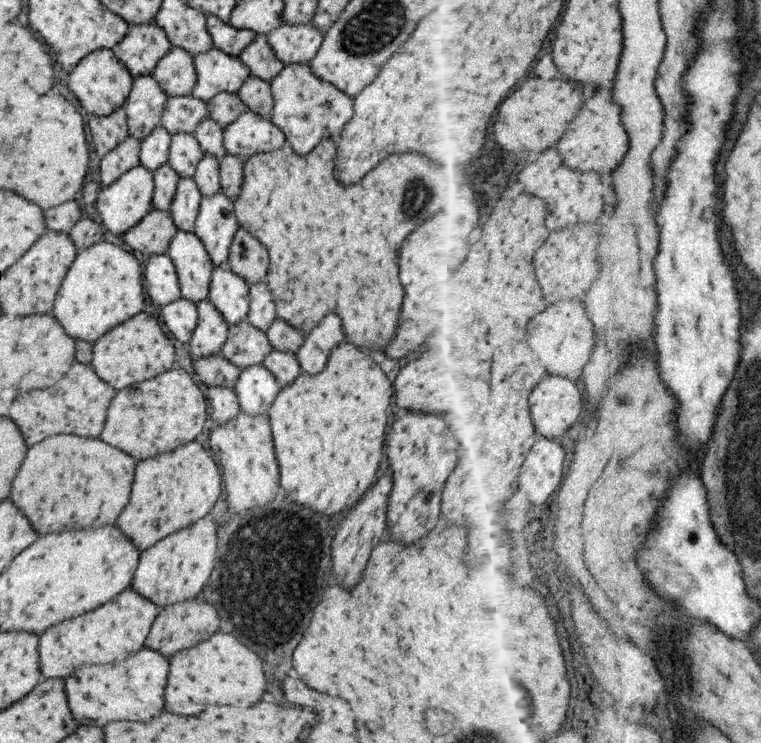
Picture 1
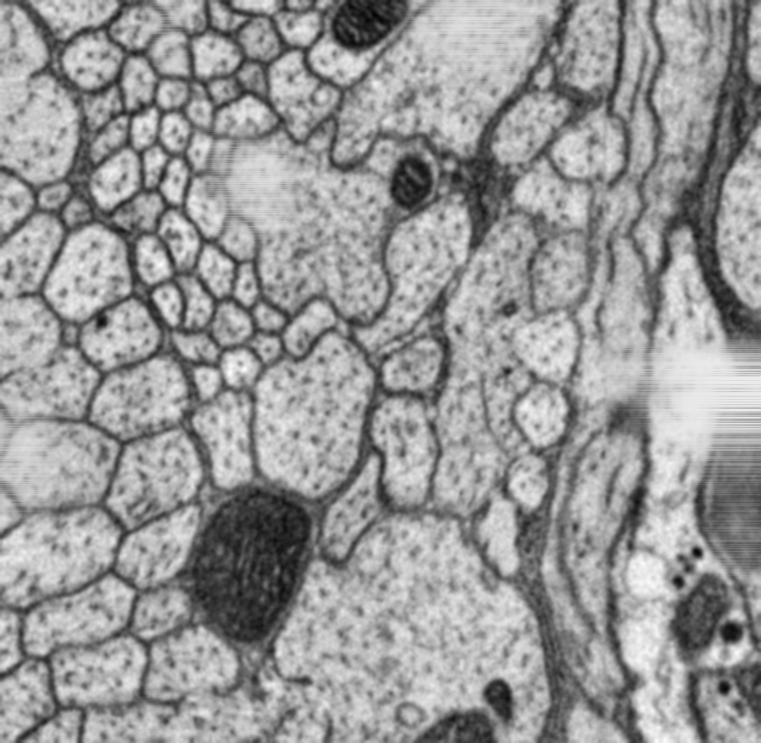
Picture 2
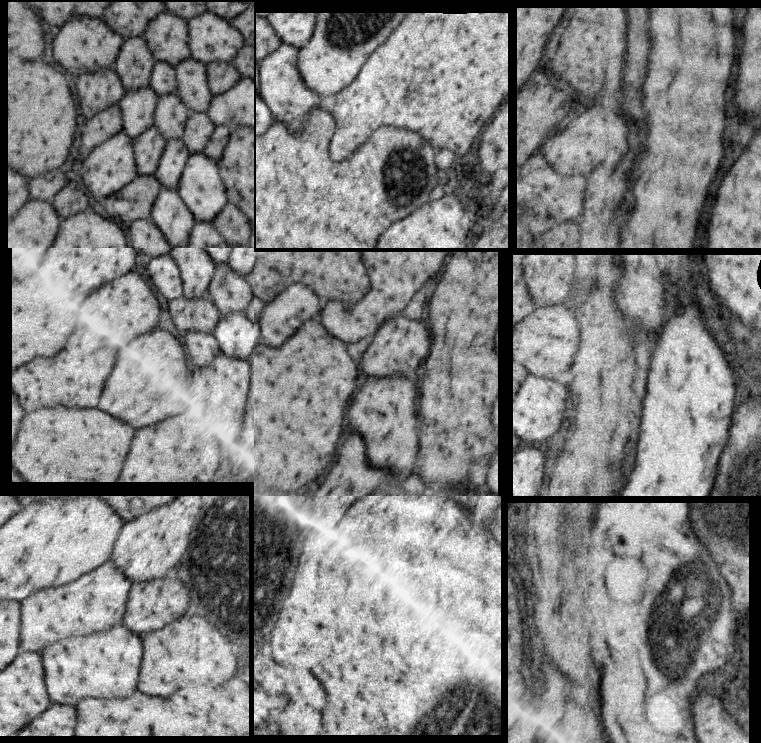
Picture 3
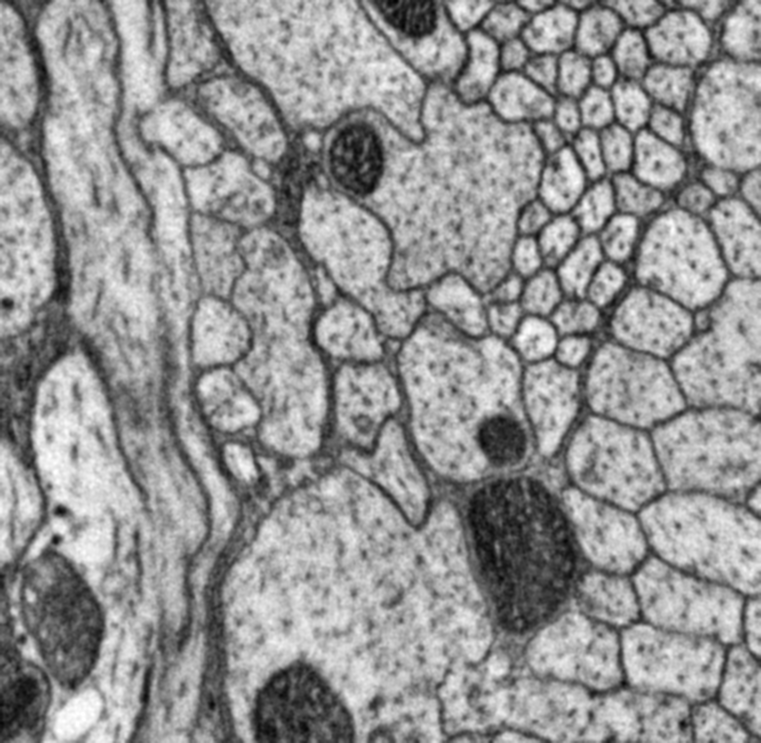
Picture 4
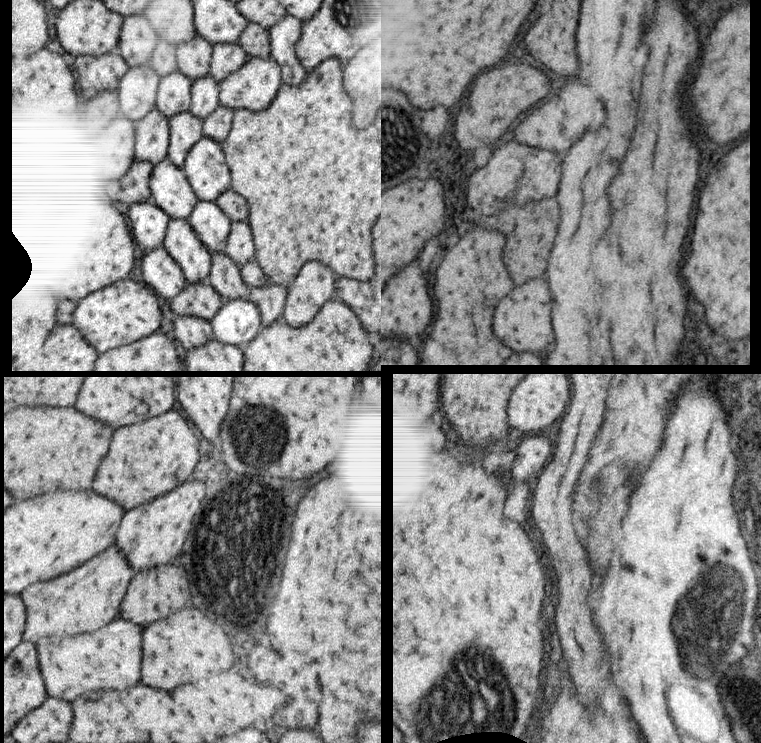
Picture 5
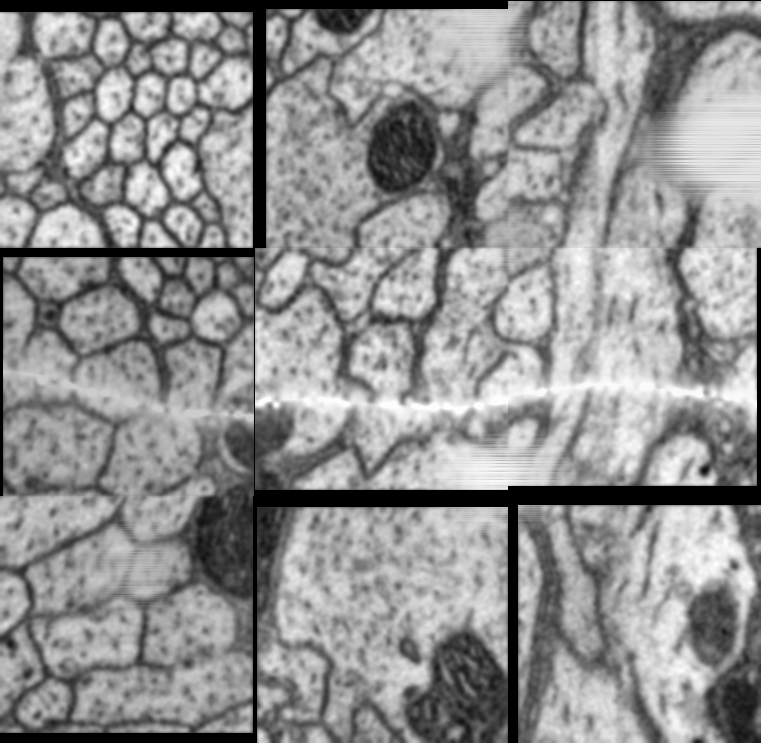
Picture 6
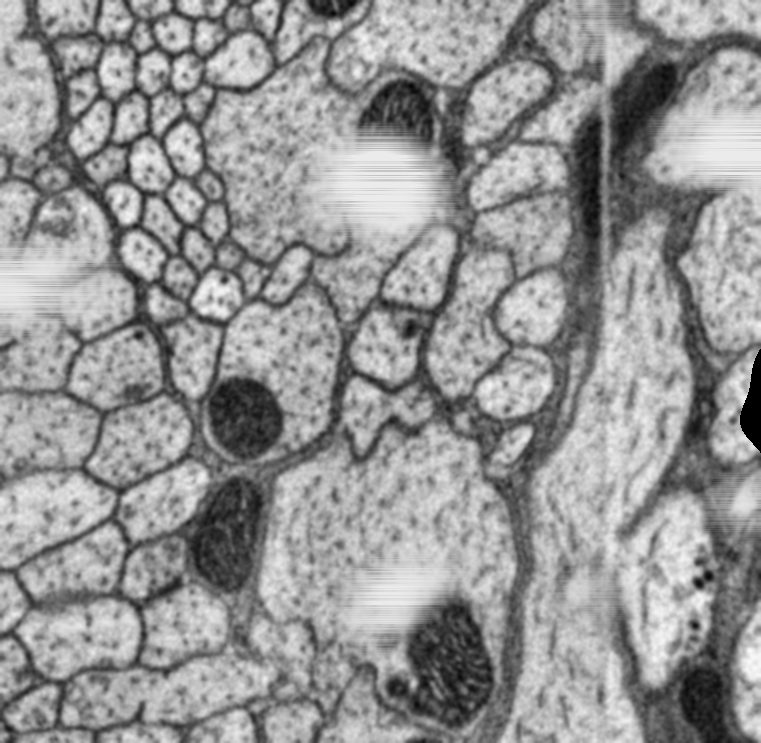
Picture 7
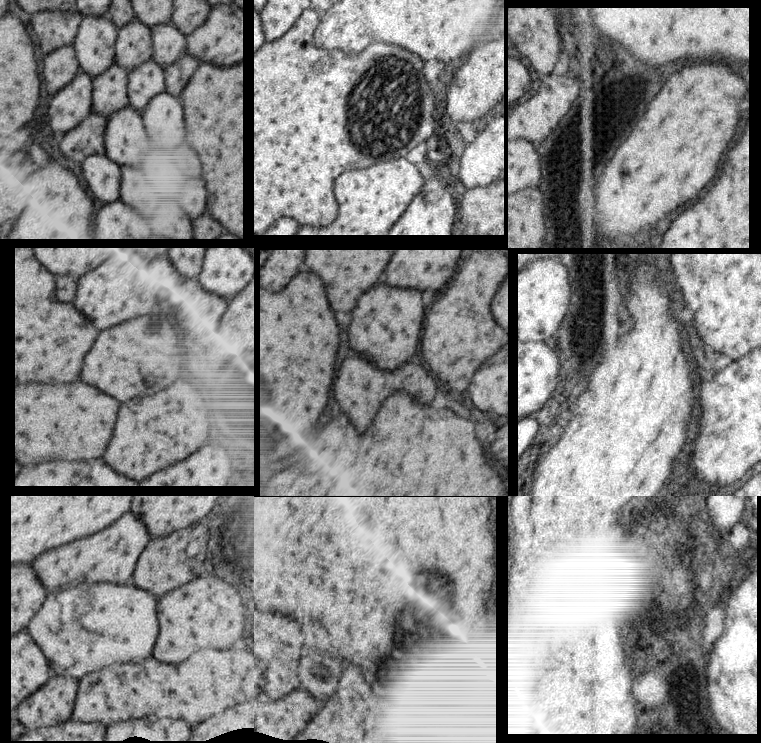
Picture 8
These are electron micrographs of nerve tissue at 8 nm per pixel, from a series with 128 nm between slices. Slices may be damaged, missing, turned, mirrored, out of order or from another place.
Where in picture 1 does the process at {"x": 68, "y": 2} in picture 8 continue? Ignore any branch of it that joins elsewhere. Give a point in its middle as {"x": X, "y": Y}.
{"x": 100, "y": 84}

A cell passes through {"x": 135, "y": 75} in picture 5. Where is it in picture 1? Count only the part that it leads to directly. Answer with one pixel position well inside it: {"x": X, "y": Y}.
{"x": 154, "y": 150}

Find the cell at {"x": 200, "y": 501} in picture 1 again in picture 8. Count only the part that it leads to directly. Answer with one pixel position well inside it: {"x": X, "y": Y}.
{"x": 166, "y": 428}

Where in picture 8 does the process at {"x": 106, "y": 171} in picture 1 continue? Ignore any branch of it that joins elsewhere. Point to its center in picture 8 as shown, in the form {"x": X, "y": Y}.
{"x": 60, "y": 67}

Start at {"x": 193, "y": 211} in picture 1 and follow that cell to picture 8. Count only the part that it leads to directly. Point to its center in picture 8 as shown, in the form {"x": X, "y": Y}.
{"x": 145, "y": 83}

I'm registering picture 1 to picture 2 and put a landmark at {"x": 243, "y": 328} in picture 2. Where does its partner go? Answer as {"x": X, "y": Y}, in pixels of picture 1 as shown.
{"x": 250, "y": 335}

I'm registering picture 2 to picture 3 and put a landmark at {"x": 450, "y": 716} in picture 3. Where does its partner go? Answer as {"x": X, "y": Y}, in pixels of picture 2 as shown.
{"x": 451, "y": 719}

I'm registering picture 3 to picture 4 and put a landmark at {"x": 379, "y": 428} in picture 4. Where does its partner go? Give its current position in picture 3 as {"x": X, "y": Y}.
{"x": 366, "y": 426}

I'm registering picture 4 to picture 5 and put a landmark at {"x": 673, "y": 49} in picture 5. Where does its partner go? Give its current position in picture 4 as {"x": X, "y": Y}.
{"x": 76, "y": 56}

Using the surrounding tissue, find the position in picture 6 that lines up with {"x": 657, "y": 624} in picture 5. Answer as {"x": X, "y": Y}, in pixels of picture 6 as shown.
{"x": 663, "y": 631}

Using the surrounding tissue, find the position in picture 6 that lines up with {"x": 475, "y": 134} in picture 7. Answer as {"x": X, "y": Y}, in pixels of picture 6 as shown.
{"x": 479, "y": 142}

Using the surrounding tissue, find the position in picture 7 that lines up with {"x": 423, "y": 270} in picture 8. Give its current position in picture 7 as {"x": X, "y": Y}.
{"x": 422, "y": 273}

